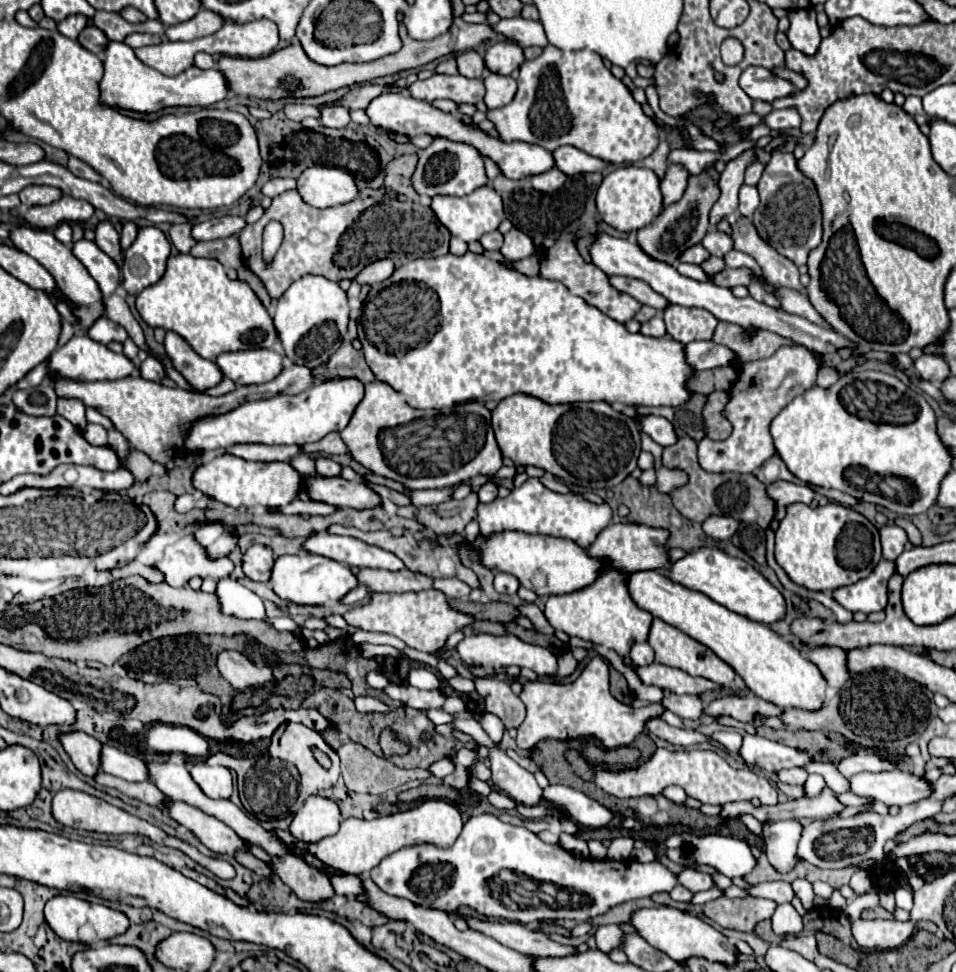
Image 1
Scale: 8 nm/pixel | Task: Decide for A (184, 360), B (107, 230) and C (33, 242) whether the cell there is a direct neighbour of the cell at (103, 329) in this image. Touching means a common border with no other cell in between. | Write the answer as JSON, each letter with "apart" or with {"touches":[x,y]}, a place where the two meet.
{"A":"apart","B":"apart","C":{"touches":[95,322]}}

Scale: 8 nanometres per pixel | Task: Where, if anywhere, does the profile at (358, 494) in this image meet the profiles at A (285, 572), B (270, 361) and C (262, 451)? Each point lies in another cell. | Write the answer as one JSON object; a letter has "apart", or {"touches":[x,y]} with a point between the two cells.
{"A":"apart","B":"apart","C":"apart"}

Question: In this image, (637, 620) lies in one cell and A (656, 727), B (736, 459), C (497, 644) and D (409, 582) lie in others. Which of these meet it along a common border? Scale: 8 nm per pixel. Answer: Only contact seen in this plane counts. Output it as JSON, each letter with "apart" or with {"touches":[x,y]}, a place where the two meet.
{"A":"apart","B":"apart","C":"apart","D":"apart"}

